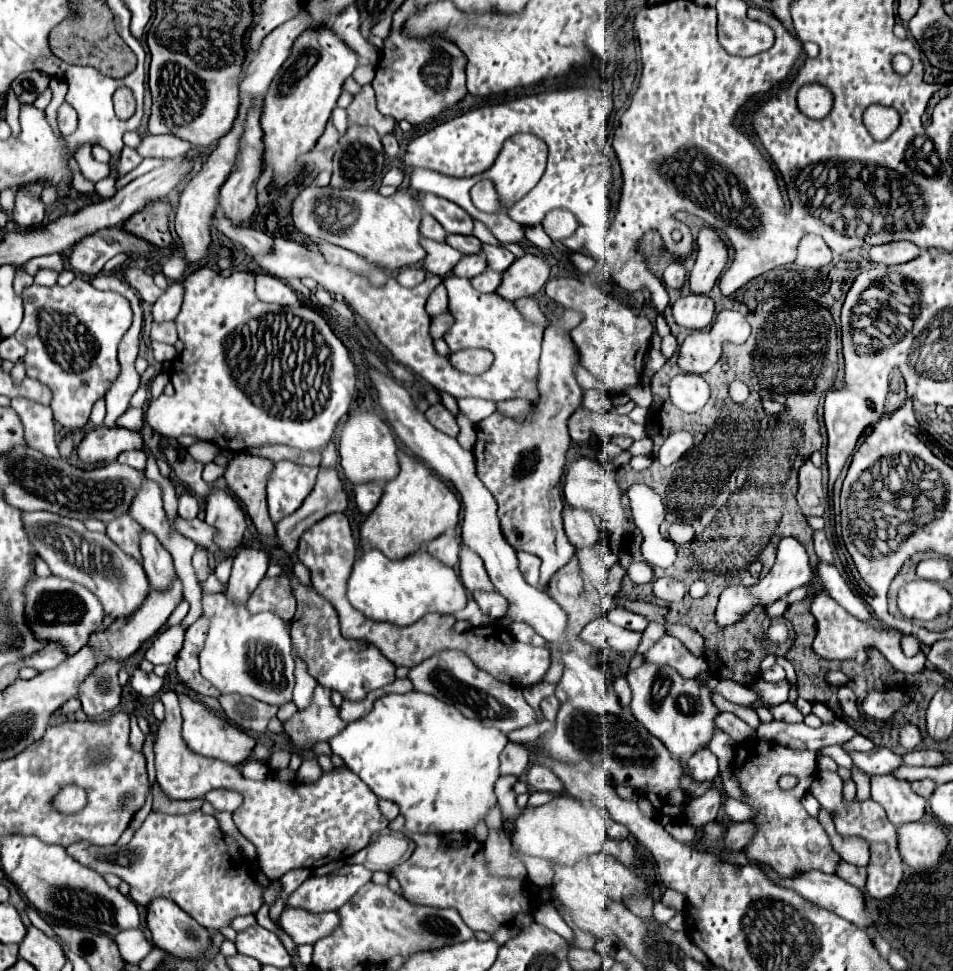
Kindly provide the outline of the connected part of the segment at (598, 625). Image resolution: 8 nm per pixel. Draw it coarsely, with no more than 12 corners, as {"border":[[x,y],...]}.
{"border":[[606,616],[580,634],[602,650],[636,654],[642,632],[614,626]]}

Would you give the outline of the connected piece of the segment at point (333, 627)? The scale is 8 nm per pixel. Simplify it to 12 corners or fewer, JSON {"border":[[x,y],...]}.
{"border":[[288,574],[296,656],[344,700],[396,680],[374,644],[348,640],[334,606]]}

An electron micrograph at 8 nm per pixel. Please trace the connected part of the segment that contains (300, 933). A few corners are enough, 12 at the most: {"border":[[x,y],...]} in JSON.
{"border":[[284,906],[278,926],[314,944],[338,926],[336,912]]}

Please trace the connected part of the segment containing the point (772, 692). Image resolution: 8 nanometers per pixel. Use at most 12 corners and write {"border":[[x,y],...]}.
{"border":[[790,682],[754,684],[764,706],[788,700]]}

